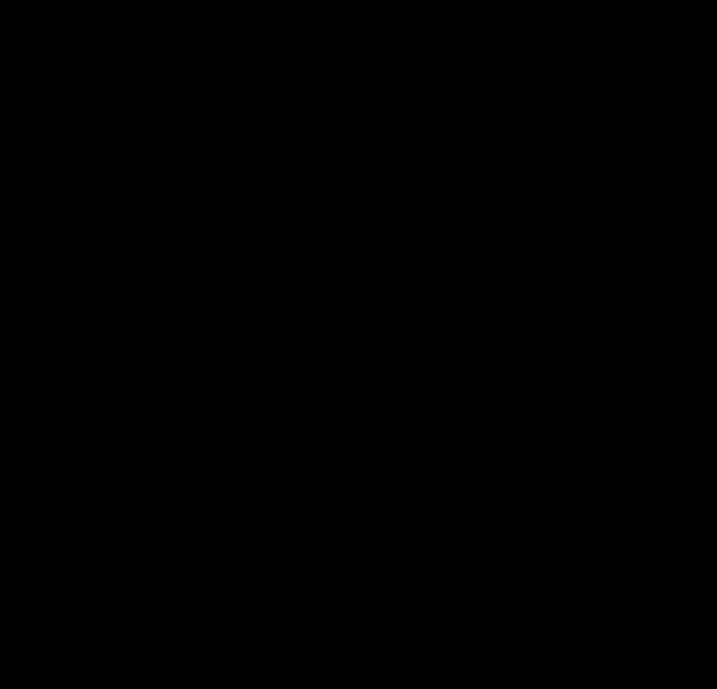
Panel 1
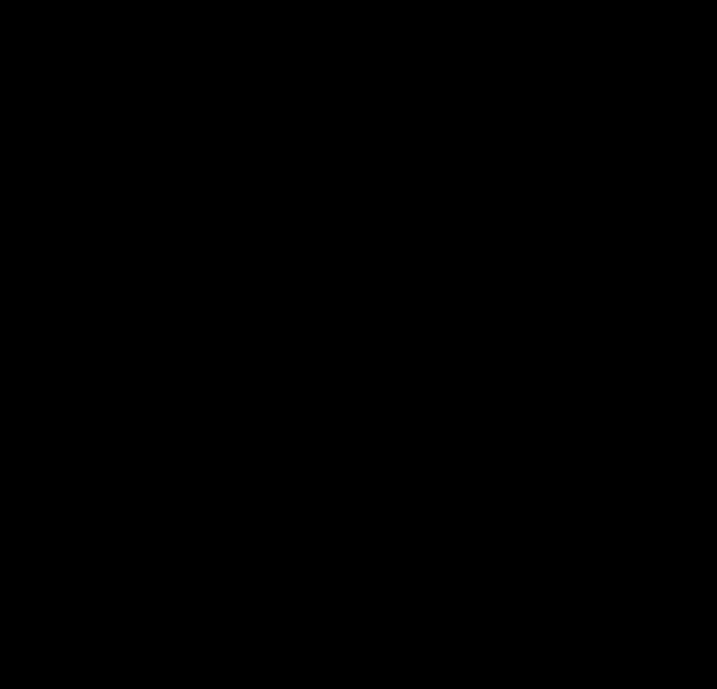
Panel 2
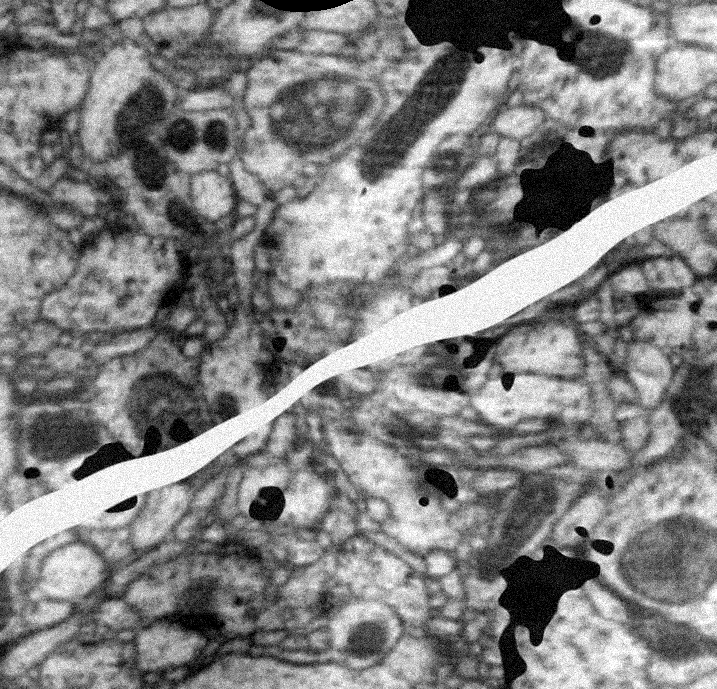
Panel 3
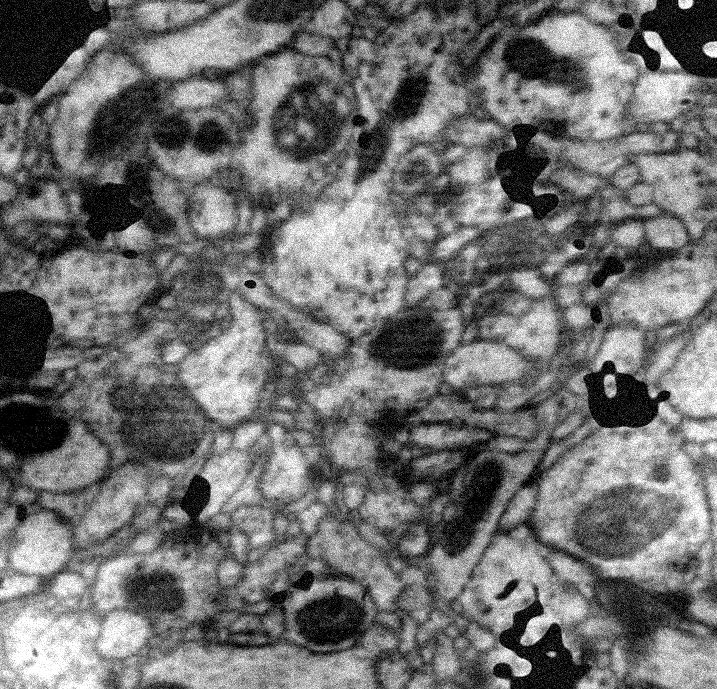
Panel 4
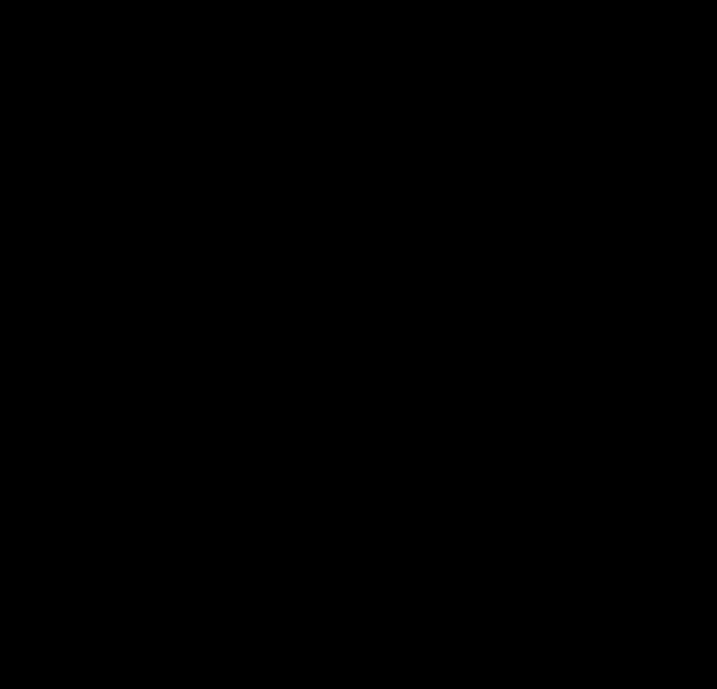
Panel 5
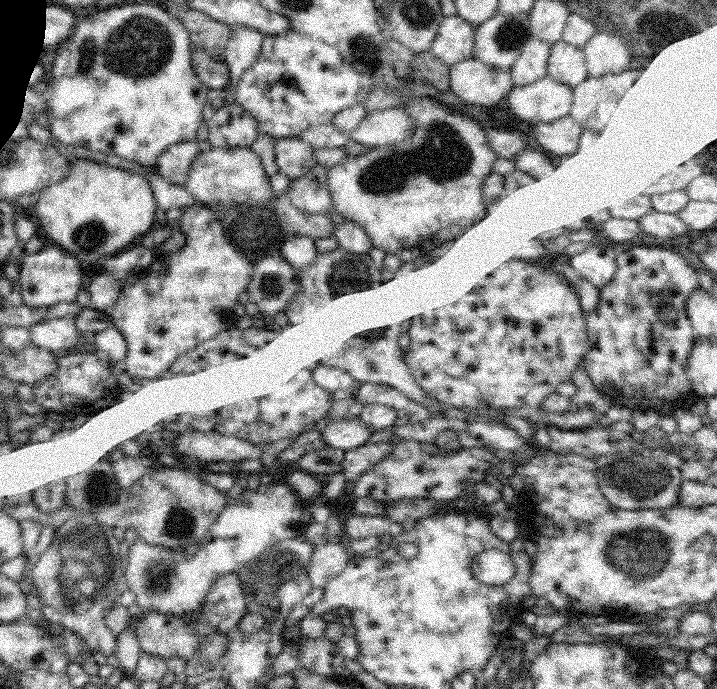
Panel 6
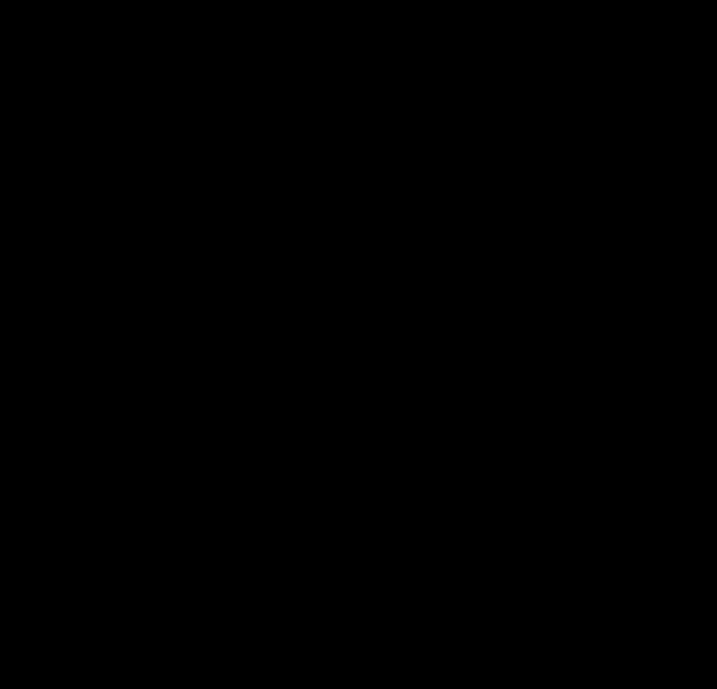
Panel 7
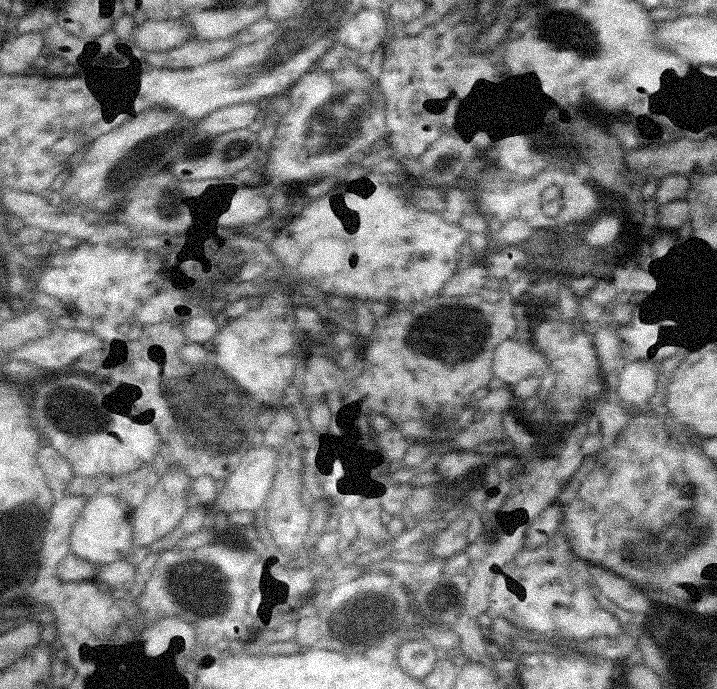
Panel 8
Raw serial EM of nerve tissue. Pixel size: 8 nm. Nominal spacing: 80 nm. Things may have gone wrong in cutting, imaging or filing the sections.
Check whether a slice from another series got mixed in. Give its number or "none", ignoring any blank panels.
6

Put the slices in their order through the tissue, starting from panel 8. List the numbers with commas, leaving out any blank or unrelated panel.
8, 4, 3

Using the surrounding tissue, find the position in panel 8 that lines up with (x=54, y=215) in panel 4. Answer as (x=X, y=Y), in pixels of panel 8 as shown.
(x=74, y=217)

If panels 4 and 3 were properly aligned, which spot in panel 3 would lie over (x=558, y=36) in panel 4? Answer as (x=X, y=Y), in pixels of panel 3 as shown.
(x=584, y=10)

